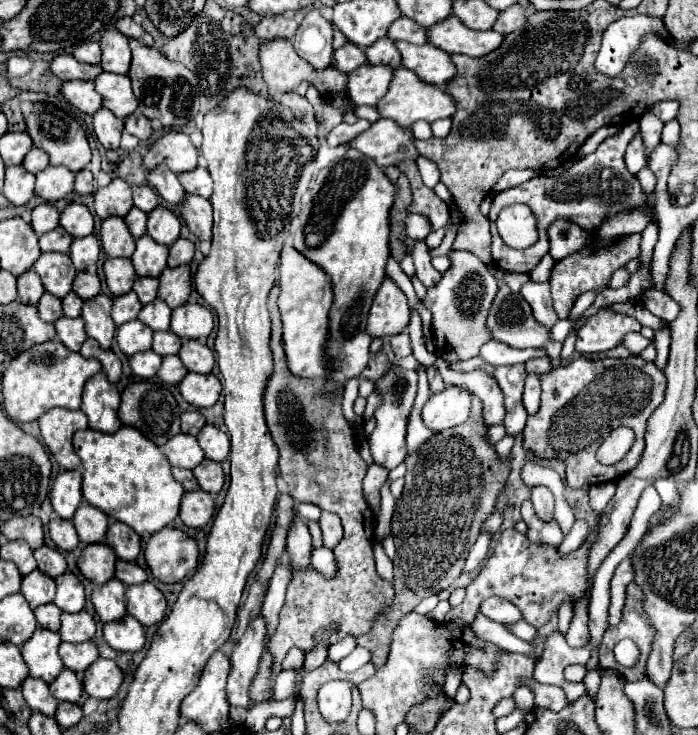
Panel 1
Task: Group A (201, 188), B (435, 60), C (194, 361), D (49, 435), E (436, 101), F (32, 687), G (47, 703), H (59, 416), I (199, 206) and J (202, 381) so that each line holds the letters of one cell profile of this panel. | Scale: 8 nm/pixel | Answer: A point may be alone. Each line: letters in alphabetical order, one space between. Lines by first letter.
A
B
C
D H
E
F G
I
J

